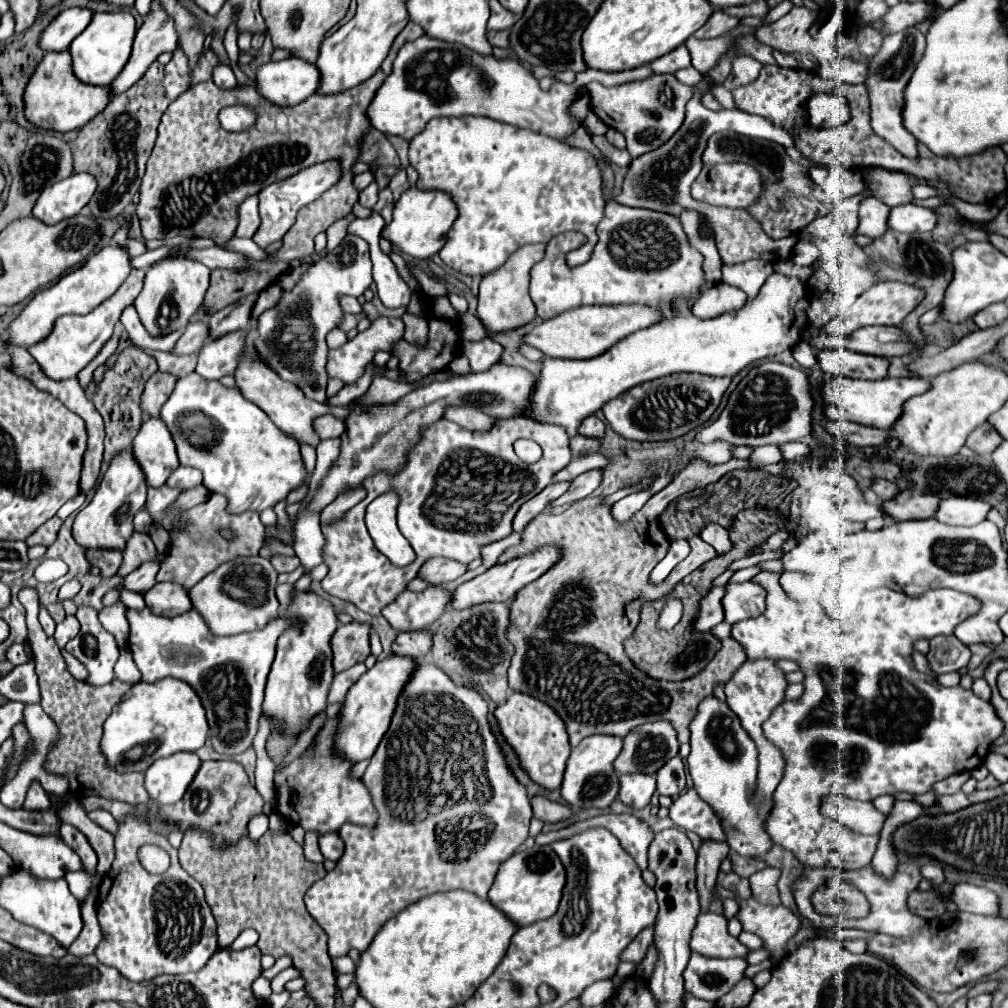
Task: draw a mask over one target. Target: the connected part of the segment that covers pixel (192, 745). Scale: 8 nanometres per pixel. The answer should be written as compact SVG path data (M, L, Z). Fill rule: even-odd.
M164 678L158 682L136 682L128 696L130 698L114 706L104 722L102 736L102 752L108 764L118 772L144 772L158 758L176 752L196 752L204 746L208 736L206 710L198 694L184 680Z

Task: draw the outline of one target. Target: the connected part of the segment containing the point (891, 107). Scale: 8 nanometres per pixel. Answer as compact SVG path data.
M908 28L908 30L902 30L898 34L884 36L882 48L878 50L878 54L874 56L874 60L870 62L870 78L866 80L866 86L870 90L872 130L880 138L884 138L886 142L890 142L896 150L900 150L902 154L906 154L908 158L916 158L918 150L916 150L914 136L910 136L910 132L906 132L906 128L902 124L904 90L906 90L906 84L910 82L910 76L912 76L916 64L920 62L922 54L924 54L924 48L926 48L926 38L916 28Z

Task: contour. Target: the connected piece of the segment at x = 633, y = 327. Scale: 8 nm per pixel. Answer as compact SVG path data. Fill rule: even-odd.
M620 304L620 306L582 306L574 310L566 310L560 316L546 320L536 326L530 334L526 334L526 344L542 350L550 358L578 358L588 360L610 350L618 340L628 334L654 326L664 320L664 306L648 306L648 304ZM594 330L602 332L600 342L594 342Z

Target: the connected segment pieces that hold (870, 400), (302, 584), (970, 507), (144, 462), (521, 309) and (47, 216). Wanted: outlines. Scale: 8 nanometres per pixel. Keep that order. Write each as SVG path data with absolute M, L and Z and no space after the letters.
M884 378L884 380L830 380L822 388L824 396L824 410L826 416L840 422L850 420L874 428L892 428L894 422L902 416L904 402L912 396L918 396L922 392L930 390L930 382L924 378Z
M302 514L302 520L296 524L296 544L293 549L305 568L305 574L294 584L300 590L308 590L311 585L309 572L323 563L326 538L320 530L320 518L314 514Z
M947 496L940 501L936 520L956 526L974 526L986 520L990 508L992 506L980 496Z
M152 418L142 424L138 436L134 438L132 452L146 474L148 486L154 488L166 484L168 476L180 466L170 430L160 418Z
M524 244L500 268L482 276L476 318L482 322L488 336L522 328L536 318L536 308L528 292L530 268L544 258L544 252L546 252L546 244Z
M88 172L72 174L66 180L44 188L32 214L46 224L58 224L66 218L80 214L80 210L90 202L94 192L94 176L90 176Z

